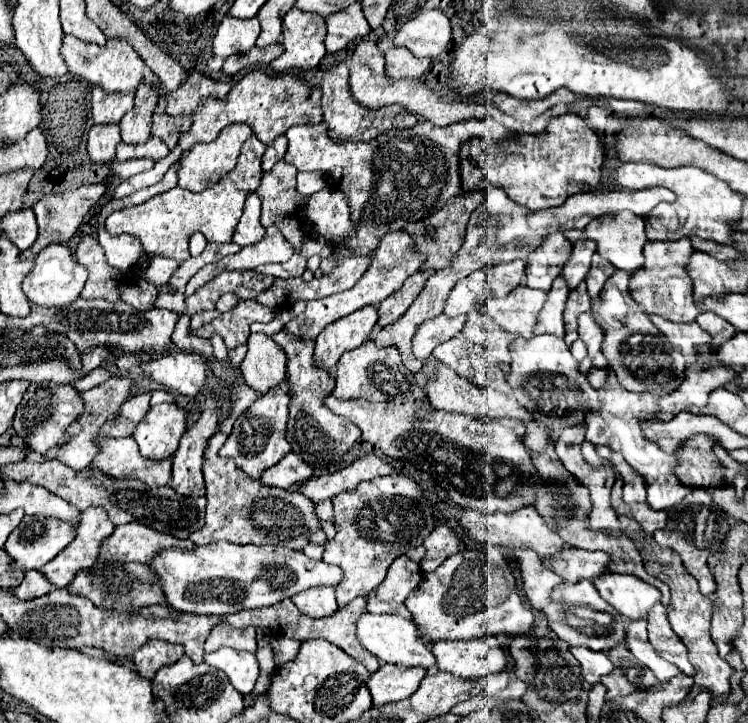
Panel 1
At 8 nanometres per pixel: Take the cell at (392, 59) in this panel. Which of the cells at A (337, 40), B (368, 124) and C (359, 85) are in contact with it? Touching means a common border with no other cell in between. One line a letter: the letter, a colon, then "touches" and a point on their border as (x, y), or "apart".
A: apart
B: apart
C: touches (391, 77)

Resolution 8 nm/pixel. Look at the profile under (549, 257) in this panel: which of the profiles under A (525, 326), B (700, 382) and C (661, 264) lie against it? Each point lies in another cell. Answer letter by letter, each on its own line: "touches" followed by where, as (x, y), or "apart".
A: touches (537, 289)
B: apart
C: apart

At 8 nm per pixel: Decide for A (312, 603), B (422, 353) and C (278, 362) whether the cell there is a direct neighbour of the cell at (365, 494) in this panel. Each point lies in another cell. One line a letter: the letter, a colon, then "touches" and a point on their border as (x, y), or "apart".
A: touches (335, 598)
B: apart
C: apart

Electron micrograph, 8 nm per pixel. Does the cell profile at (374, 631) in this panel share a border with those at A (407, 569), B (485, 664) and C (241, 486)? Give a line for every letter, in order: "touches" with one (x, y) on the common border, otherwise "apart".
A: touches (388, 613)
B: touches (432, 656)
C: apart

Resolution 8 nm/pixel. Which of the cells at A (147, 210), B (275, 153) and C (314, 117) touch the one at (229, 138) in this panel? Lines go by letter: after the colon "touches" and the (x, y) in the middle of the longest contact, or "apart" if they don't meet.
A: touches (222, 176)
B: apart
C: touches (219, 134)

